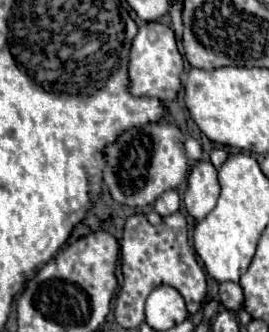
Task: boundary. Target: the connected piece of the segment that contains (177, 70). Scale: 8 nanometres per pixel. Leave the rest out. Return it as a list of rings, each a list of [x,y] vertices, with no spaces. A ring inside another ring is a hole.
[[[149,21],[139,27],[139,33],[133,39],[129,53],[129,79],[131,79],[131,95],[135,97],[157,97],[161,101],[175,99],[181,89],[181,73],[183,73],[183,57],[177,49],[175,33],[171,27]]]

